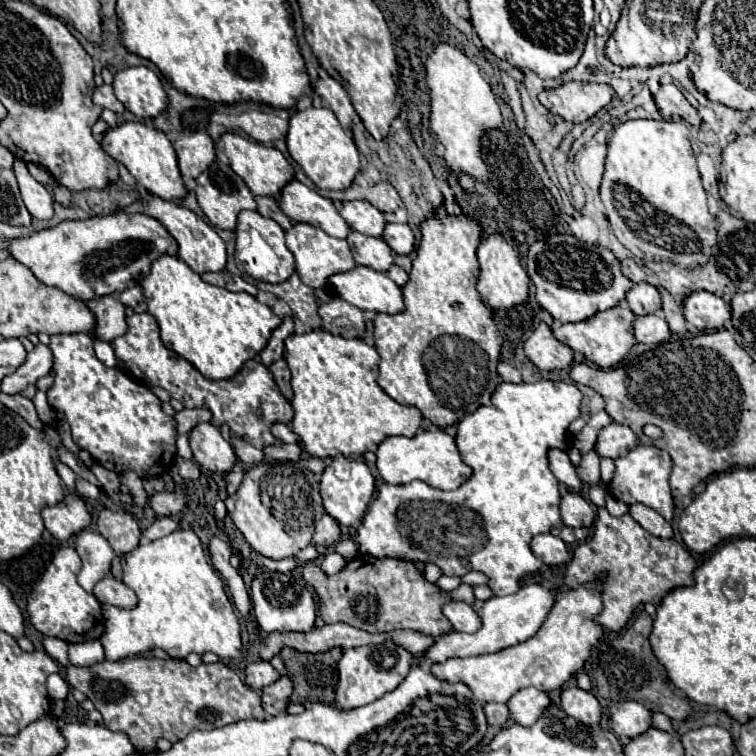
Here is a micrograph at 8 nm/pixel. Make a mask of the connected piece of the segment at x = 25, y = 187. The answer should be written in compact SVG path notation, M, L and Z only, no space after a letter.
M15 162L13 170L15 170L15 176L19 180L21 198L27 206L27 210L31 212L31 216L37 220L51 220L53 218L51 192L43 184L39 184L35 178L31 178L31 174L25 168L25 162Z

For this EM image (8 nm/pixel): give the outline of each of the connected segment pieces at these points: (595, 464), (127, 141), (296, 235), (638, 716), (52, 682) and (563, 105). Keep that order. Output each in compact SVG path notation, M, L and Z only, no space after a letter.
M594 449L582 456L581 462L576 469L580 479L589 486L595 486L601 480L600 458Z
M123 122L123 124L109 128L103 134L101 146L113 160L125 164L129 174L147 192L151 192L159 198L165 198L165 200L183 198L185 186L183 186L183 180L181 180L181 172L177 168L175 150L173 150L169 138L165 136L165 132L153 128L145 122Z
M297 222L285 232L285 238L287 238L287 248L295 256L295 272L311 288L321 288L327 284L327 278L331 274L345 272L345 270L351 270L355 266L355 260L353 260L353 254L351 254L347 240L333 238L317 226Z
M617 702L609 708L609 726L619 738L635 738L649 730L651 712L639 702Z
M51 674L47 678L47 690L53 700L65 700L67 698L67 682L59 674Z
M567 82L539 94L539 102L555 116L579 124L595 116L613 98L615 90L607 84Z

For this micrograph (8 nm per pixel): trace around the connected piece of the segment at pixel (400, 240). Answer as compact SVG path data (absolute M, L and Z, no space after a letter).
M385 224L383 240L395 254L411 254L415 248L413 230L407 224Z

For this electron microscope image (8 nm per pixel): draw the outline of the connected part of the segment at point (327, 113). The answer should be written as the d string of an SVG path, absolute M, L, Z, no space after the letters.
M309 106L291 116L287 132L287 152L303 168L303 172L315 186L327 190L349 188L355 174L361 170L361 158L353 138L339 126L335 114L329 108Z

